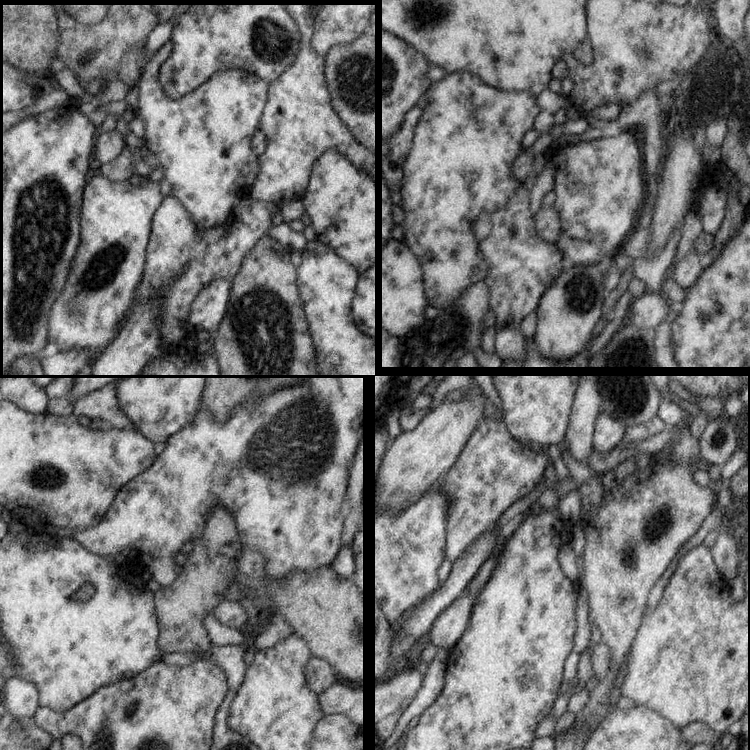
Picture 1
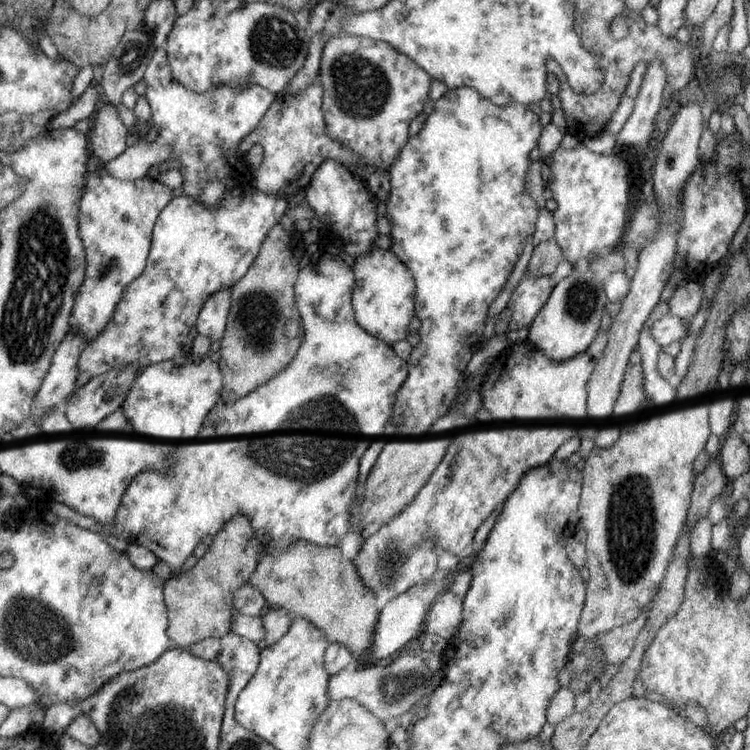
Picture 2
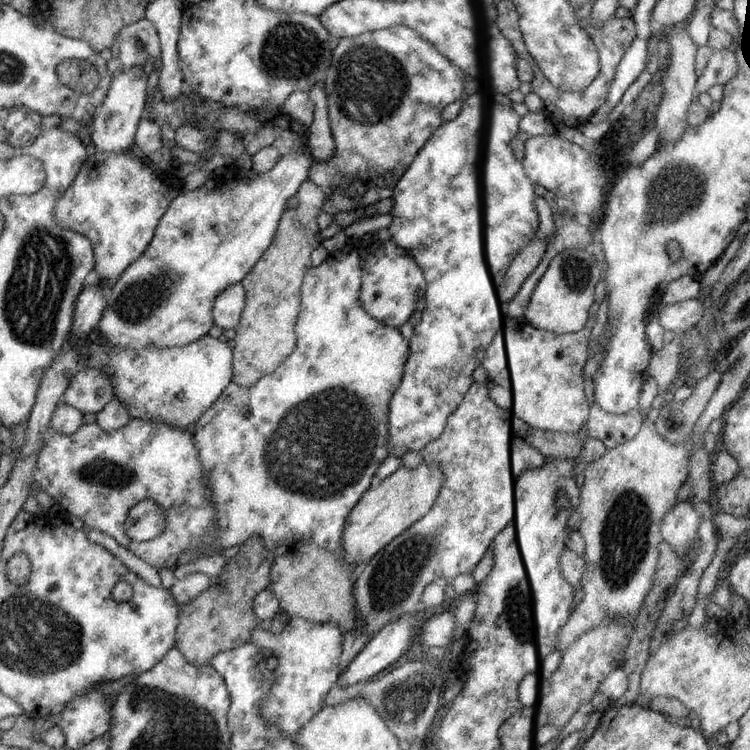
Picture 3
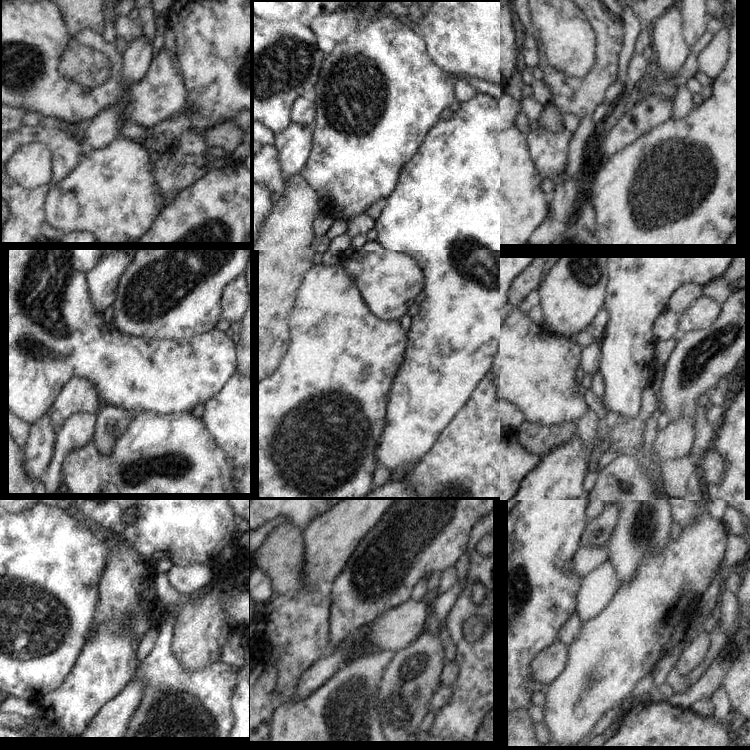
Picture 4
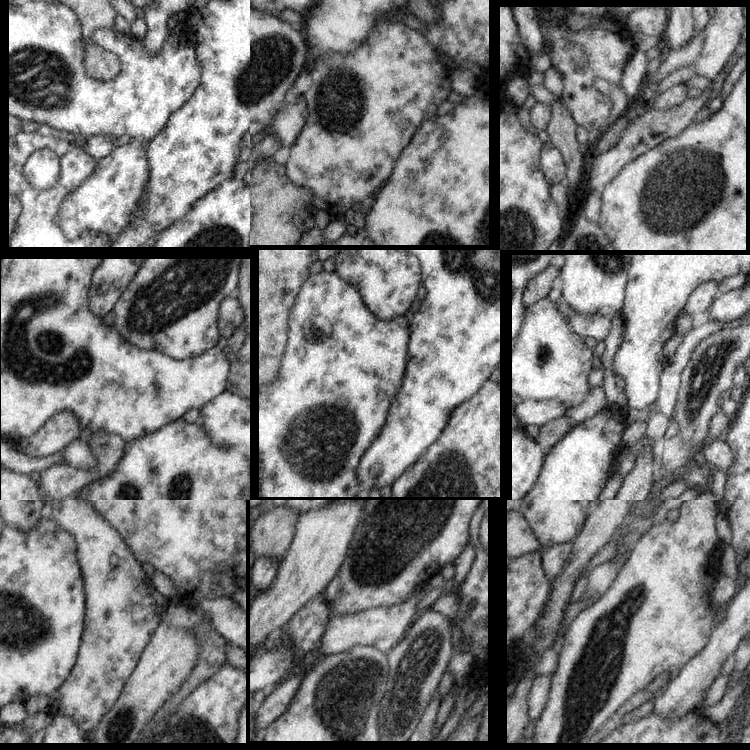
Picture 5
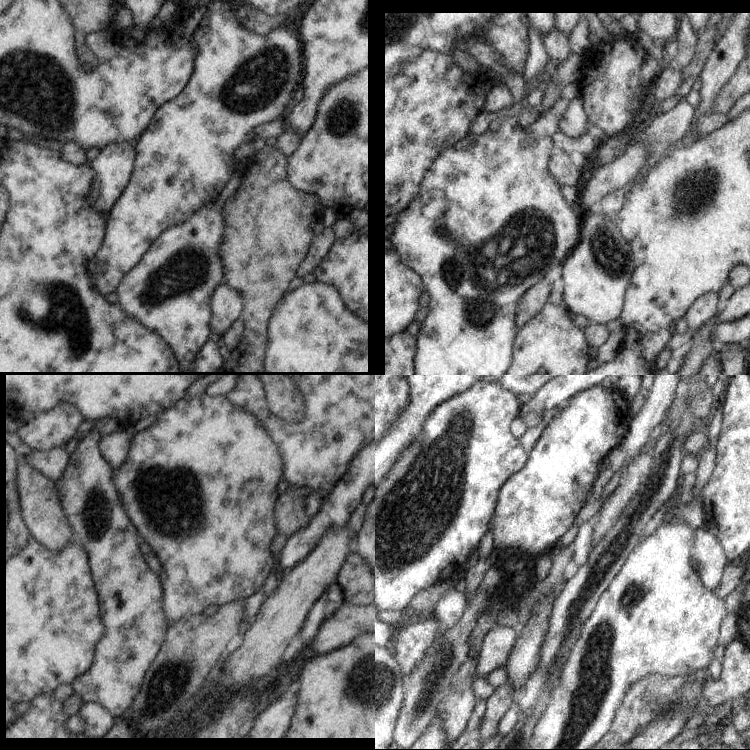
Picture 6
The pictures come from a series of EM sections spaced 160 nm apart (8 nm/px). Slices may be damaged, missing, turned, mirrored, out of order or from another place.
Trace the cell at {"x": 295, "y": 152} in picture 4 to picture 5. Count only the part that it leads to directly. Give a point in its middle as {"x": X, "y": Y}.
{"x": 287, "y": 124}

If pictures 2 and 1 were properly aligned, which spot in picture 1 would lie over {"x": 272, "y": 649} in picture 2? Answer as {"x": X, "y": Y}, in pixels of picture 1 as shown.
{"x": 261, "y": 661}

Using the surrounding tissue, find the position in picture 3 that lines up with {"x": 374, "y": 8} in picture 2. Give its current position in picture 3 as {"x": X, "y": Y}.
{"x": 394, "y": 2}

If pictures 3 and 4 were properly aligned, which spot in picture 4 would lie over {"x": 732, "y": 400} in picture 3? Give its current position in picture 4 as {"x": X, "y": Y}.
{"x": 734, "y": 406}

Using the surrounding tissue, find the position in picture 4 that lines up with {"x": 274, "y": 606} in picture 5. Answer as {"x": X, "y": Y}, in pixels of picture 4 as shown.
{"x": 279, "y": 606}

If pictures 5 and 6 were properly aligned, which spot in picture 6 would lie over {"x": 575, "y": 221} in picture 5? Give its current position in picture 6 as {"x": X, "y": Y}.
{"x": 589, "y": 226}

